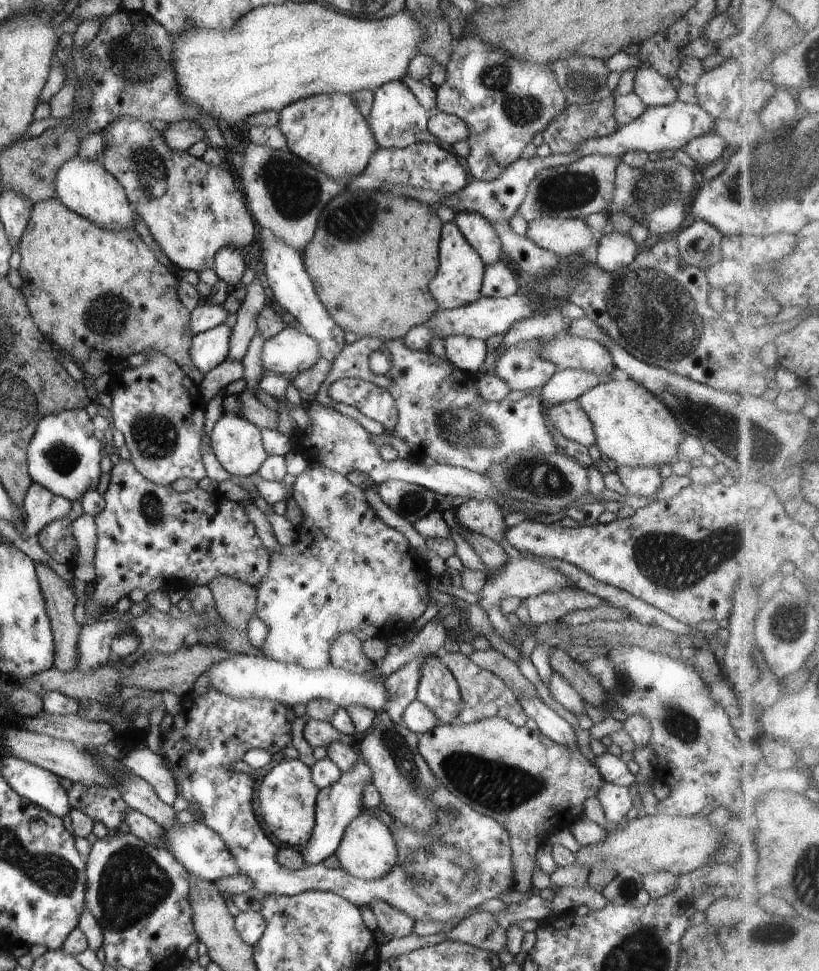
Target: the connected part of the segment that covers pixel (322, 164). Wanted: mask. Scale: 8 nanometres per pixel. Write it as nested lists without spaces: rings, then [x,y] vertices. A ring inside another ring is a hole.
[[[346,93],[321,94],[290,103],[279,112],[277,125],[286,139],[286,150],[333,179],[354,178],[362,174],[370,157],[379,149],[367,120],[358,111],[354,97]]]

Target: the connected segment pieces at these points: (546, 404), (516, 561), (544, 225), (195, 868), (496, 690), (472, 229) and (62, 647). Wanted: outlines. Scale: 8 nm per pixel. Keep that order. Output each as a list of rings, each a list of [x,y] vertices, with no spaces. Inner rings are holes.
[[[560,369],[541,388],[539,401],[544,411],[564,401],[571,401],[582,396],[601,382],[612,379],[626,379],[627,374],[622,369],[614,369],[610,375],[595,375],[580,369]]]
[[[508,557],[505,565],[502,565],[499,569],[494,569],[490,574],[487,572],[487,579],[479,592],[480,600],[477,603],[486,612],[495,630],[520,653],[522,643],[515,636],[514,627],[510,625],[510,622],[507,621],[506,617],[500,611],[500,602],[504,598],[510,598],[510,596],[518,596],[518,598],[523,600],[526,597],[542,594],[543,592],[554,592],[562,589],[577,588],[571,584],[569,578],[563,575],[561,571],[550,568],[540,561]]]
[[[542,215],[529,222],[527,237],[559,257],[585,255],[592,263],[597,259],[599,235],[584,219],[559,219]]]
[[[199,819],[188,824],[180,824],[176,820],[172,828],[164,830],[163,845],[167,846],[166,850],[170,850],[175,859],[193,875],[198,875],[202,880],[215,884],[220,878],[239,873],[237,860],[226,848],[222,837]]]
[[[440,653],[442,662],[450,669],[459,686],[462,704],[460,714],[455,720],[456,723],[470,724],[488,717],[500,717],[514,723],[516,726],[523,727],[529,716],[525,708],[521,705],[513,690],[506,686],[505,682],[493,672],[483,669],[462,653]]]
[[[458,211],[453,221],[486,265],[499,260],[503,250],[501,240],[492,223],[484,216],[475,212]]]
[[[34,562],[38,584],[41,586],[42,594],[45,598],[46,610],[51,622],[52,632],[55,642],[54,667],[63,671],[77,668],[78,653],[76,645],[79,639],[81,626],[74,620],[74,606],[76,604],[76,594],[74,589],[68,585],[67,580],[59,576],[54,569],[44,562]]]

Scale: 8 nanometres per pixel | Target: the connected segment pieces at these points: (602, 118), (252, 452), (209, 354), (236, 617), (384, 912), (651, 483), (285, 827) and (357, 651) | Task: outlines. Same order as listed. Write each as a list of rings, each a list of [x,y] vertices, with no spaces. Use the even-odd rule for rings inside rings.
[[[604,97],[602,100],[586,103],[585,105],[567,105],[567,107],[555,116],[549,125],[541,132],[544,143],[548,144],[554,154],[564,153],[568,155],[574,152],[585,140],[596,137],[605,137],[618,130],[618,123],[614,118],[614,97]]]
[[[224,413],[215,423],[211,435],[211,447],[222,468],[234,476],[246,478],[257,472],[269,455],[263,444],[260,427],[248,422],[238,413]]]
[[[226,323],[196,333],[189,350],[192,362],[206,374],[228,357],[231,338],[232,331]]]
[[[225,576],[213,578],[207,586],[213,594],[220,620],[246,633],[250,618],[257,614],[257,587]]]
[[[376,899],[369,904],[369,907],[376,916],[377,926],[384,932],[394,933],[396,938],[411,934],[415,920],[406,913],[394,908],[386,901]]]
[[[620,465],[616,469],[616,474],[628,493],[646,498],[656,494],[664,480],[656,467]]]
[[[285,758],[260,779],[258,808],[262,812],[260,818],[264,818],[264,828],[278,842],[289,847],[304,848],[315,825],[315,804],[319,792],[312,780],[311,768],[298,759]]]
[[[342,633],[332,643],[329,662],[339,669],[352,672],[372,672],[376,668],[362,651],[362,641],[354,633]]]

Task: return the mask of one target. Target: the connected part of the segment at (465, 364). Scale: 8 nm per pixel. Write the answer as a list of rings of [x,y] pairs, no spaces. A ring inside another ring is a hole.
[[[448,335],[444,338],[447,360],[462,371],[475,376],[486,360],[486,343],[482,339],[464,335]]]

